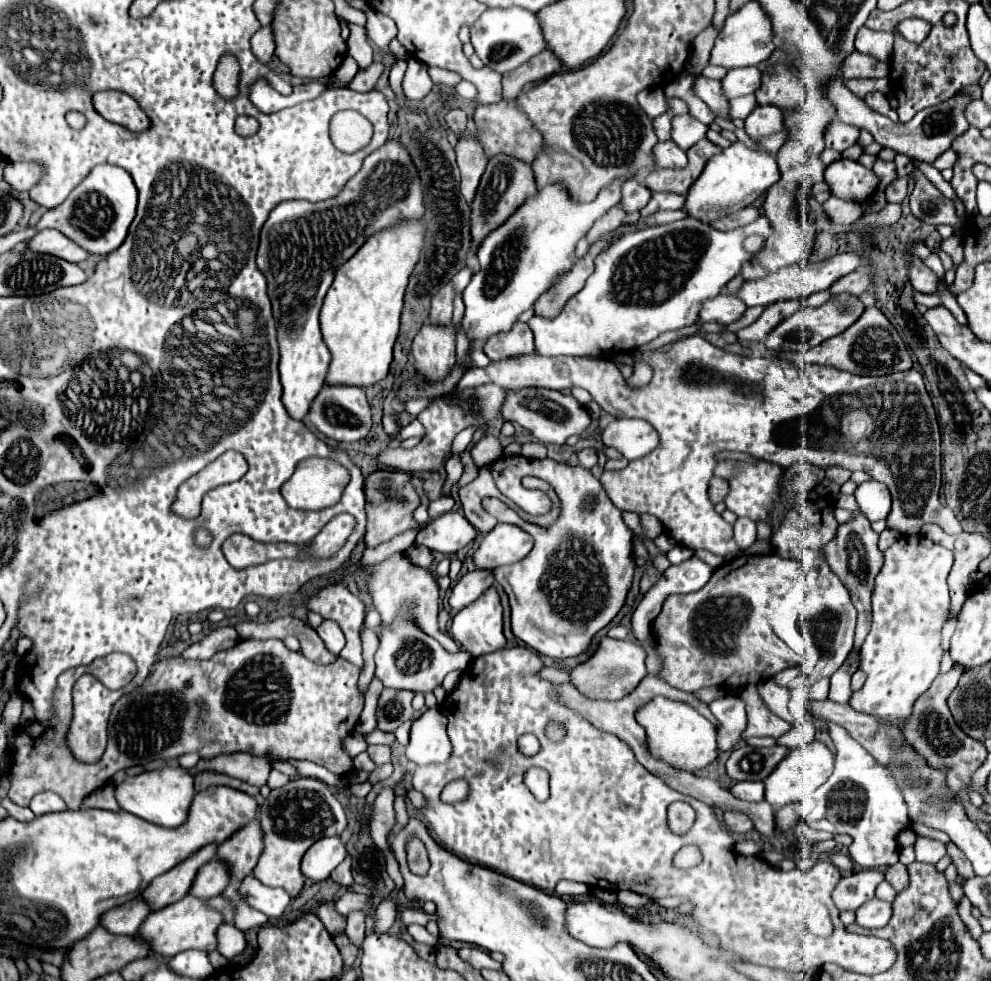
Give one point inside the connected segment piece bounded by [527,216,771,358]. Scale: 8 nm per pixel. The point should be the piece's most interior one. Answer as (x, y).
(650, 281)

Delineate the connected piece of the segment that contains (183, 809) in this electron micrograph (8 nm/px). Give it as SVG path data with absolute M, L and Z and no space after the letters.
M163 766L157 770L143 772L139 776L129 776L123 784L115 790L117 802L125 812L131 812L151 824L165 826L165 828L177 828L187 820L191 800L195 796L193 790L193 776L181 768L181 766Z

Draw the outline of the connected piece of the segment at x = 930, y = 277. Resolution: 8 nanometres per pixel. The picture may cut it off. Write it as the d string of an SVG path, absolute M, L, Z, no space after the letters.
M917 256L909 258L909 282L913 282L917 292L937 292L937 276Z

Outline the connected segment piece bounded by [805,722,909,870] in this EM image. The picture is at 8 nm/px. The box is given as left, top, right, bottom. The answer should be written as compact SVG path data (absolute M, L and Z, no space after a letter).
M829 724L829 734L835 744L835 770L829 780L815 790L817 806L807 816L807 824L815 830L825 830L831 834L849 834L853 844L849 846L849 856L861 868L883 870L899 860L897 834L909 828L907 804L901 796L901 788L889 776L887 768L881 766L857 740L849 736L839 724Z

